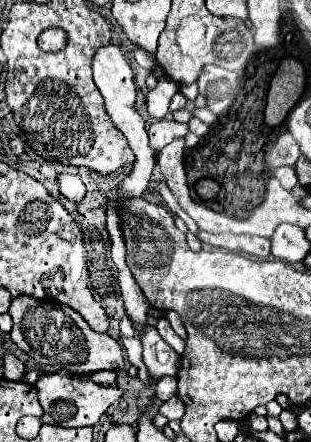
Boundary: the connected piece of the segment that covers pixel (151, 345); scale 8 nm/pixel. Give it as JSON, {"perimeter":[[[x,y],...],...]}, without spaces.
{"perimeter":[[[146,327],[144,335],[140,337],[144,345],[144,365],[152,377],[152,381],[158,381],[166,375],[176,375],[180,369],[180,355],[174,353],[162,337],[158,337],[158,331],[154,327]]]}

